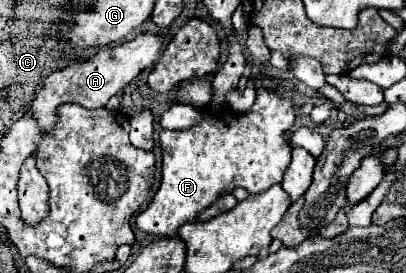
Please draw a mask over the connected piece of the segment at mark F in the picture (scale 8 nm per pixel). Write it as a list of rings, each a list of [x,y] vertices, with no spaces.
[[[270,87],[256,89],[254,105],[240,113],[240,115],[226,115],[226,111],[208,111],[204,119],[190,129],[184,131],[168,131],[162,129],[160,133],[160,149],[162,149],[162,181],[160,189],[156,191],[152,203],[136,217],[136,227],[144,233],[162,235],[162,237],[176,237],[178,227],[184,223],[196,221],[198,213],[204,211],[210,203],[218,199],[218,195],[230,193],[232,187],[256,189],[256,193],[266,191],[268,187],[282,181],[286,167],[290,165],[290,145],[286,133],[292,129],[296,121],[296,105],[292,99],[282,97]]]

